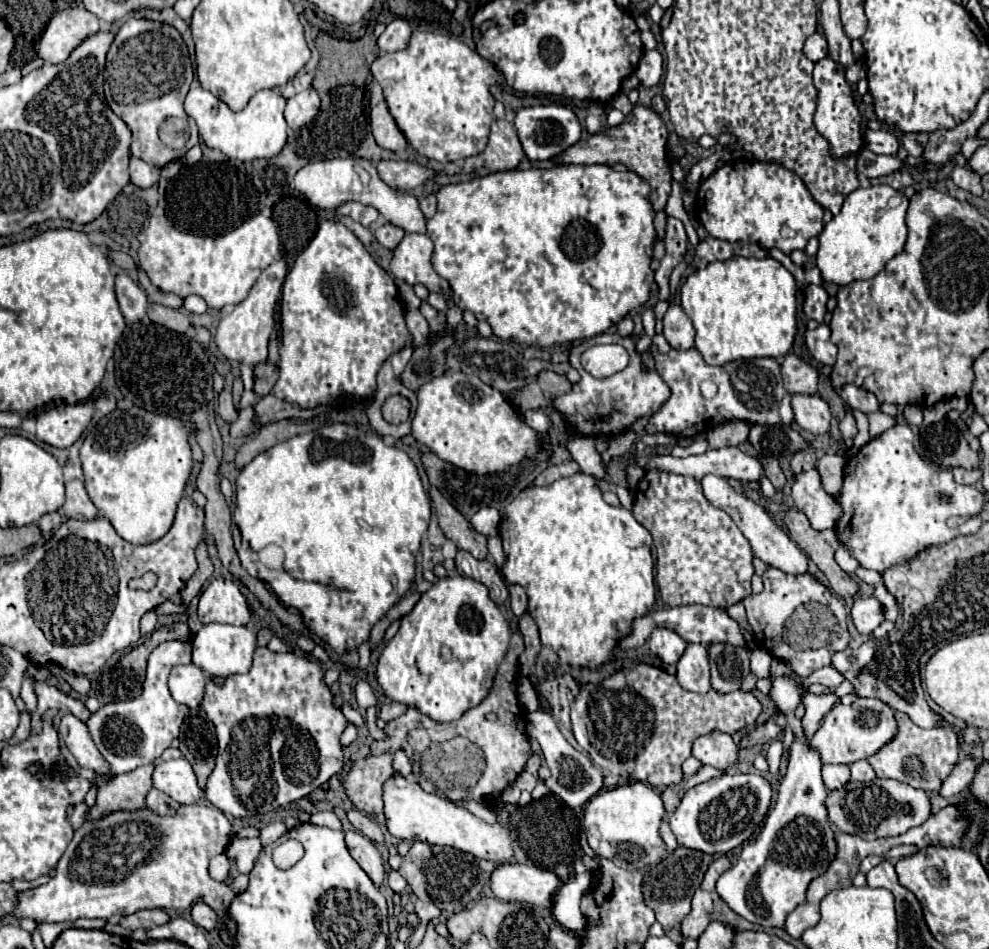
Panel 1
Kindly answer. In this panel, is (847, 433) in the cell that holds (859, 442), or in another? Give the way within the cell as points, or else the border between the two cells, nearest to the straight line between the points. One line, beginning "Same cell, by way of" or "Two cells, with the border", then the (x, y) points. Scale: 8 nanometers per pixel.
Two cells, with the border (852, 410), (858, 429), (858, 433), (856, 437), (853, 439)

